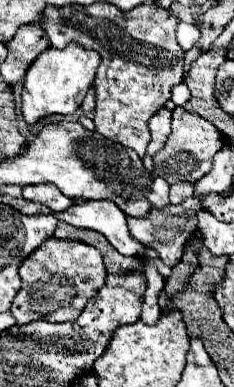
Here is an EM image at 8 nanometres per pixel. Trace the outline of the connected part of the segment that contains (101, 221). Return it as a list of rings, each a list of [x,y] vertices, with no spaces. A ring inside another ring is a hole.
[[[85,201],[81,205],[73,203],[69,209],[53,215],[81,229],[101,231],[121,255],[143,257],[145,253],[145,247],[133,239],[127,229],[127,215],[111,201]]]

